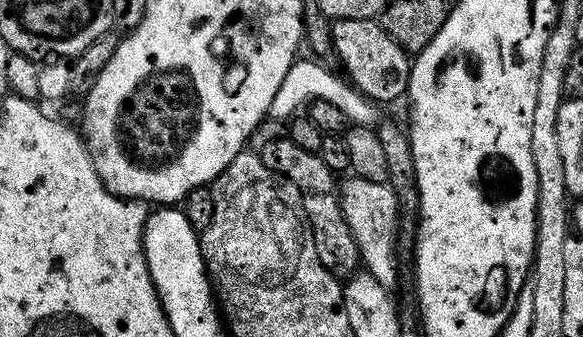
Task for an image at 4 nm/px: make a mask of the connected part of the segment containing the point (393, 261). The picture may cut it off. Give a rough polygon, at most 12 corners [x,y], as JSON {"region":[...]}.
{"region":[[350,176],[340,197],[361,265],[398,282],[398,197],[386,182]]}

